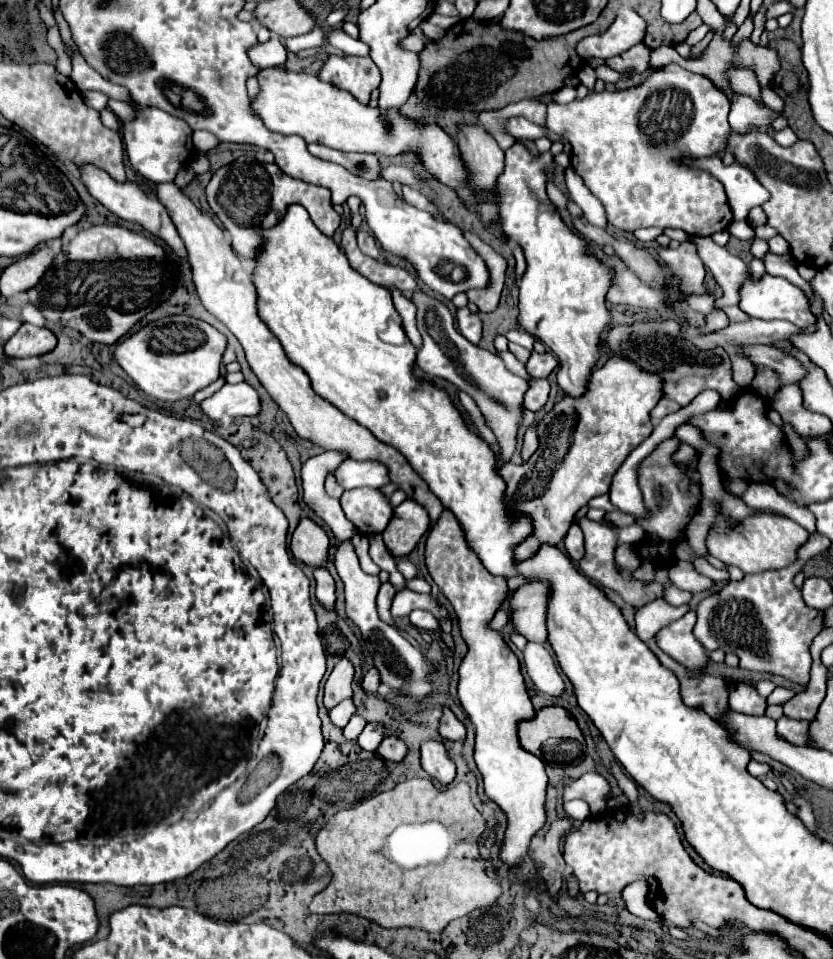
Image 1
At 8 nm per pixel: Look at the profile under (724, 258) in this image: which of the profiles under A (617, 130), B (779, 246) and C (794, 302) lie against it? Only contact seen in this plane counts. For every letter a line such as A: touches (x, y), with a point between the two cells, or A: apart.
A: touches (701, 236)
B: apart
C: touches (740, 288)

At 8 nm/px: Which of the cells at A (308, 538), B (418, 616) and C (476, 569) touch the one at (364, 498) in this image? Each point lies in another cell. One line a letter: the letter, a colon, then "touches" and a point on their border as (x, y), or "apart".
A: apart
B: apart
C: apart

